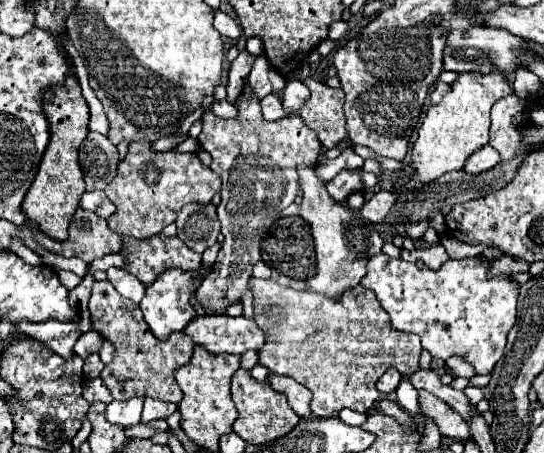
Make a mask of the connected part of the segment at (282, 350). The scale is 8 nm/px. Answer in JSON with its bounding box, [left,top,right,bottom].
[249,276,419,418]

